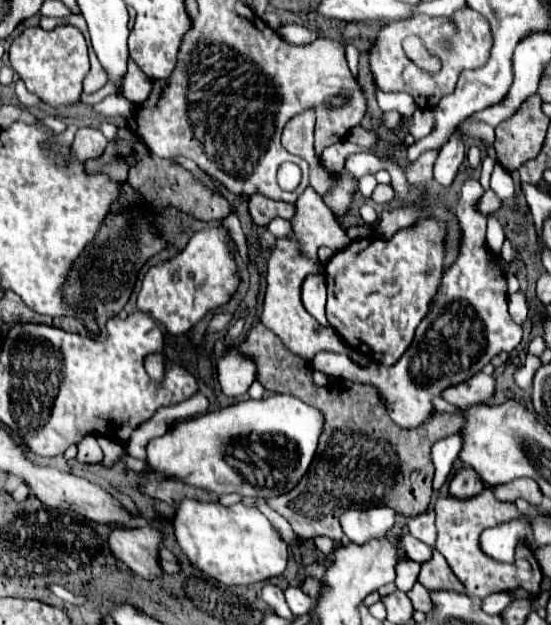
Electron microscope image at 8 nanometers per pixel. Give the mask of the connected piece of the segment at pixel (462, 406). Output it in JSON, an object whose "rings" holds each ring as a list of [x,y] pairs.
{"rings":[[[480,372],[480,374],[472,376],[470,380],[462,382],[462,384],[446,388],[440,396],[448,404],[452,404],[454,408],[466,412],[474,404],[478,404],[482,400],[490,400],[492,394],[494,394],[494,378],[484,374],[484,372]]]}

